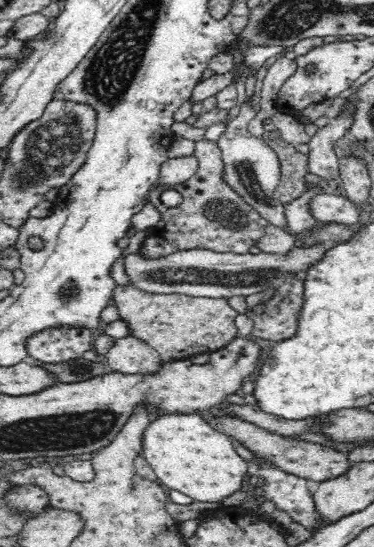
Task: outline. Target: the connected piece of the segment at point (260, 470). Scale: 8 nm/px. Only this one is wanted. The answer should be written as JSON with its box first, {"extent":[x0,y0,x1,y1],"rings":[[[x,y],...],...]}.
{"extent":[235,442,321,531],"rings":[[[235,442],[235,451],[247,461],[247,472],[249,475],[264,479],[262,490],[259,490],[259,488],[255,489],[257,499],[259,499],[259,497],[265,497],[266,500],[272,501],[277,508],[287,511],[292,521],[301,524],[301,526],[305,526],[309,531],[321,527],[320,524],[317,524],[319,519],[318,511],[315,509],[313,496],[311,497],[311,491],[309,491],[309,487],[307,487],[307,480],[305,478],[287,473],[271,464],[261,463],[254,454],[240,442]]]}

